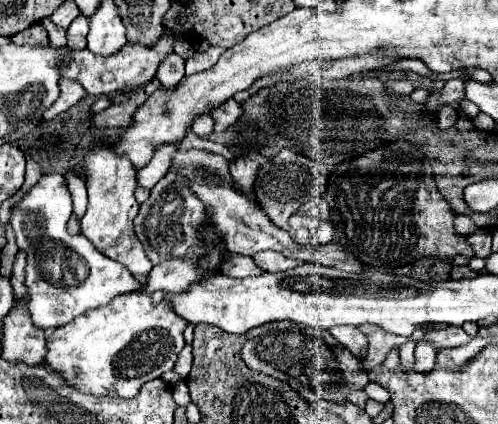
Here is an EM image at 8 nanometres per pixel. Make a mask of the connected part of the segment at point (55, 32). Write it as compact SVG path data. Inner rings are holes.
M48 17L40 25L44 25L48 29L48 37L50 37L50 43L54 47L64 47L66 45L66 31L64 29L58 29L56 25L52 25L52 21Z

